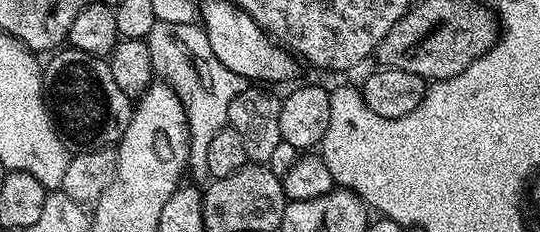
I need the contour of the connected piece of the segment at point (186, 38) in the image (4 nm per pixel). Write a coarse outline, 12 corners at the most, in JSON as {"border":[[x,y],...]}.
{"border":[[156,21],[145,41],[191,133],[190,173],[227,126],[244,79],[202,25]]}

